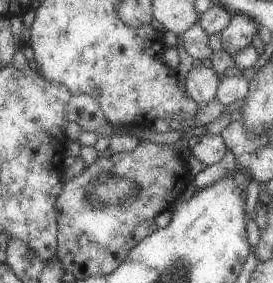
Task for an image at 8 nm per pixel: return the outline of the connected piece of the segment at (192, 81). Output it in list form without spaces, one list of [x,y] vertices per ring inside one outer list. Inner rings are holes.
[[[194,63],[188,74],[186,74],[187,97],[199,107],[204,107],[215,97],[219,78],[207,63]]]

